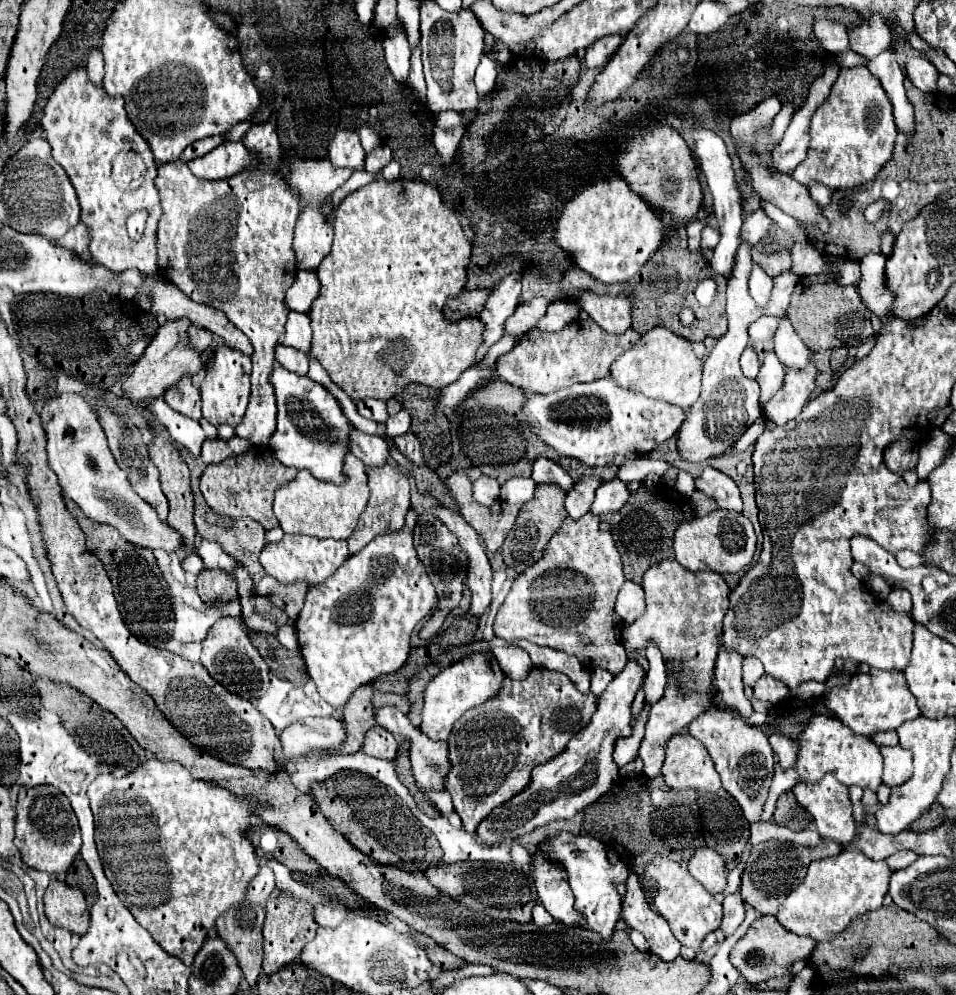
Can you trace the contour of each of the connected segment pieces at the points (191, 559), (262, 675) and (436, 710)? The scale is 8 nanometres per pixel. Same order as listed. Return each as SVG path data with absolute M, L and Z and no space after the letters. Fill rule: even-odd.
M193 552L189 556L185 556L183 560L183 570L185 572L191 572L191 574L199 574L203 570L203 560Z
M223 616L211 626L203 642L201 664L207 668L215 682L223 684L227 690L241 698L259 698L269 688L269 666L265 660L261 660L261 654L251 644L251 638L241 624L241 616Z
M491 652L469 654L453 666L441 670L425 688L421 730L433 740L447 740L453 724L465 714L465 710L481 706L483 702L487 702L487 698L495 698L495 694L499 694L503 678L505 674Z

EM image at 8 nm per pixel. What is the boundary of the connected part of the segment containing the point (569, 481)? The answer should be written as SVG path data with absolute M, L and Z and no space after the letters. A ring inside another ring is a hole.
M537 458L533 464L533 480L535 482L553 482L569 492L575 486L575 480L551 458Z

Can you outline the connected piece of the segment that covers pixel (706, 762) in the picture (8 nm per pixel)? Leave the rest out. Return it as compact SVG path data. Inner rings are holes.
M689 732L673 736L667 742L665 752L667 758L661 772L669 788L693 788L699 792L717 792L721 788L721 780L709 758L709 752Z

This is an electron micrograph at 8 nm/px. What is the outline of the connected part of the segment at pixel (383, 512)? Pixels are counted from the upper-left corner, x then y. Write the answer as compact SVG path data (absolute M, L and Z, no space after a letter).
M385 464L381 468L367 470L367 476L369 476L371 498L369 498L369 502L367 502L367 506L365 506L359 522L357 522L355 532L347 540L349 554L357 554L375 536L389 534L389 532L395 532L395 530L403 528L405 526L405 514L411 508L411 504L409 504L409 482L407 482L407 476L403 472L399 472L395 464Z

